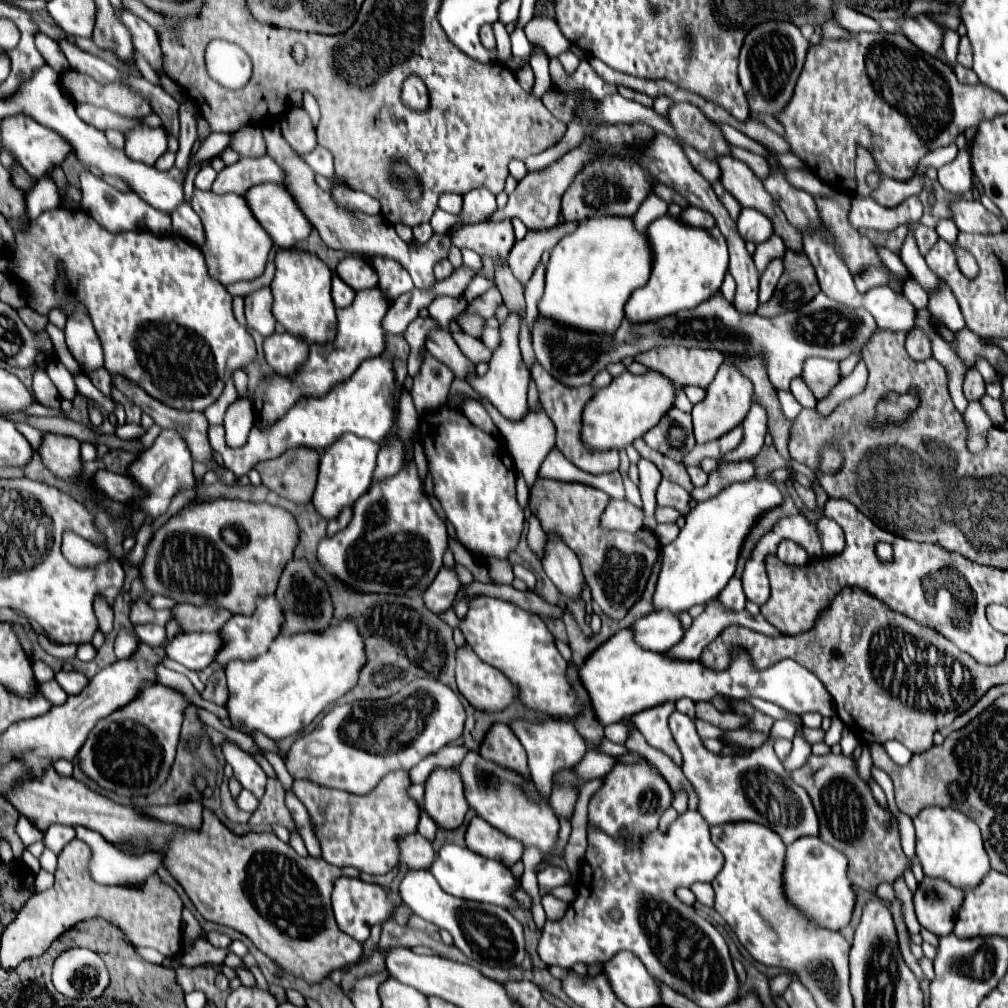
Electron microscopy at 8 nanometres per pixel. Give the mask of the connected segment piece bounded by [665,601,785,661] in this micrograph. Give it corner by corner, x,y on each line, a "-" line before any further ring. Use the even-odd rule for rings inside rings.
709,601
705,611
685,631
681,643
673,645
665,655
671,655
673,659
681,659
681,661
699,659
703,647
709,645
725,627
735,625
735,623
745,625
757,633
763,633
763,635
773,635
773,637
785,635
783,631
779,631
777,627
767,623
765,617
753,617
747,611
731,613
731,611
725,611
717,601

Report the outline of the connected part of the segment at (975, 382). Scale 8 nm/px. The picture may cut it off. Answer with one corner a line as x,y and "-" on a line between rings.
967,371
965,381
963,381
963,393
967,401
977,401
985,395
985,381
979,371

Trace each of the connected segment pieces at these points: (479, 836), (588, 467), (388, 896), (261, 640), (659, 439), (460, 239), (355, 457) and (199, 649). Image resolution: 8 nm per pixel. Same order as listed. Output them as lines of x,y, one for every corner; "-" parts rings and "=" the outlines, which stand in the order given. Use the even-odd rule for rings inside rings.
481,817
471,819
465,833
465,843
471,851
489,859
497,859
507,865
517,863
523,853
523,845
517,839
511,839
505,833
497,831
=
539,363
533,365
533,379
539,391
539,401
543,405
543,409
547,411
547,415
553,419
555,427
557,427
557,449
561,449
561,453
577,467
581,467
583,471
589,473
607,473
607,471
615,471
619,469
619,453
617,449
613,451
589,451
581,445
579,441
579,431
581,431
581,411
585,407
585,403
591,399
593,395
593,387
567,387
563,383
557,383
545,369
541,369
=
341,877
335,881
335,889
333,889
333,913
335,919
341,927
341,931
345,931
347,935
351,935
357,941
365,941
369,937
371,927
375,925
383,925
385,921
389,921
395,913
397,907
401,907
403,901
397,893
393,893
391,889
383,889
375,883
363,883
361,879
349,879
349,877
=
273,595
263,597
257,601
257,607
251,615
233,615
229,623
221,629
221,635
225,635
225,647
221,647
221,655
217,655
217,665
225,667
233,659
251,661
257,655
265,653
269,643
279,635
281,631
281,609
277,607
277,601
=
673,405
661,417
661,421
647,431
643,439
649,447
661,451
663,455
669,455
675,461
681,461
681,457
695,447
691,413
685,413
=
503,219
499,223
485,221
485,223
465,225
465,227
461,227
461,231
457,231
453,235
453,243
459,249
467,247
479,255
501,257
501,261
505,261
509,249
515,243
513,225
509,219
=
343,435
337,443
327,447
327,451
321,455
319,465
319,479
317,489
313,493
313,507
315,511
329,519
335,519
345,507
353,507
353,503
369,489
371,477
375,471
375,459
377,459
379,445
369,439
359,439
355,435
=
181,633
165,641
167,657
185,665
191,671
199,671
209,663
213,663
219,647
221,647
219,633

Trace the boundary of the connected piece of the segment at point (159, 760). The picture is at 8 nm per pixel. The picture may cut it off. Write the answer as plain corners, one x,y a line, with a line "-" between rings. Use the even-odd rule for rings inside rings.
163,685
143,689
131,703
103,717
93,727
77,755
81,771
107,791
119,789
119,795
123,797
153,795
167,781
175,761
185,707
187,699
175,689

